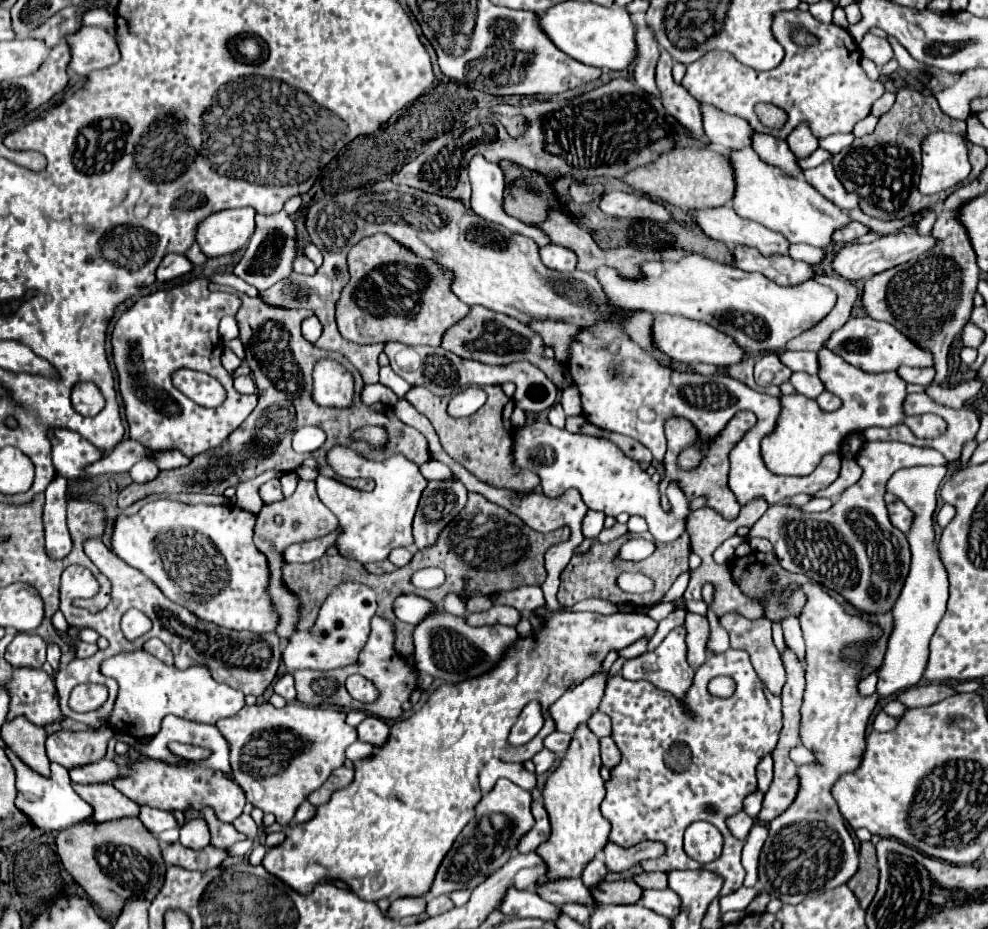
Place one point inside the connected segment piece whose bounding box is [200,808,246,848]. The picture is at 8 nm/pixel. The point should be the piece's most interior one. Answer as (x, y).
(223, 834)

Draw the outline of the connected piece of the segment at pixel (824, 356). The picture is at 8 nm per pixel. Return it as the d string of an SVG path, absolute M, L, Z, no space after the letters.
M826 346L818 350L820 360L820 378L828 392L842 398L842 408L836 412L824 412L814 400L808 400L806 396L792 394L792 396L780 396L782 402L782 414L776 424L776 430L761 441L761 455L774 474L782 476L806 476L810 474L820 458L826 452L840 452L840 446L846 438L846 434L866 430L870 426L890 427L899 423L906 424L918 438L935 438L946 430L946 422L934 414L919 416L904 416L902 405L907 396L906 382L896 372L880 372L870 374L864 372L848 362L844 358L838 358L838 354L832 354Z

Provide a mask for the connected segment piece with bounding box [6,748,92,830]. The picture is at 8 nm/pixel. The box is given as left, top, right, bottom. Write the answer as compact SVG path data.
M6 748L6 752L16 768L16 788L18 788L16 806L24 814L28 814L28 818L32 820L34 826L38 826L42 830L60 830L60 828L68 828L76 822L84 822L84 820L92 818L92 806L88 806L88 802L84 802L72 790L72 780L68 776L66 768L62 768L60 764L52 764L52 776L44 778L44 776L36 774L32 768L28 768L20 758L16 758L14 752L10 752L8 748Z

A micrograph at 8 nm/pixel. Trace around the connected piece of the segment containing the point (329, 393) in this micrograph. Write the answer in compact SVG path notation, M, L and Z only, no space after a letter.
M320 360L314 366L314 400L320 406L346 408L354 396L352 376L332 360Z

